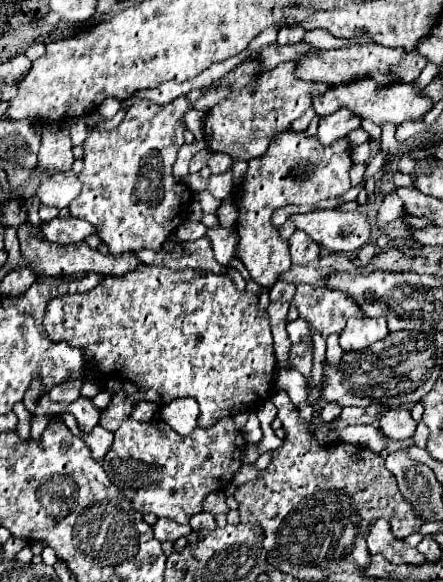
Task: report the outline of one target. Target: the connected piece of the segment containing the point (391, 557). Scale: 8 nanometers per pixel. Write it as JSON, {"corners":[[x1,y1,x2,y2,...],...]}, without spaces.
{"corners":[[377,520,367,536,367,546,369,546,369,554,381,554,385,556,389,562,393,564,401,564,401,562,413,562,413,564,421,564,421,554,413,548,407,548,403,540,393,538,391,530,389,530,389,522,385,520]]}

